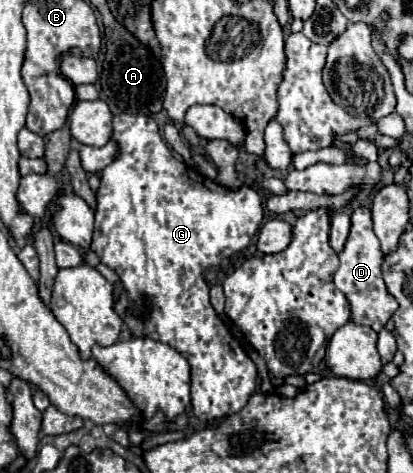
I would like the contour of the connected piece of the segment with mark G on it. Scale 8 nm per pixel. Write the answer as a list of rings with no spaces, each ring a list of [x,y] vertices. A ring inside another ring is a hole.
[[[118,114],[114,116],[114,130],[112,130],[112,140],[116,142],[118,146],[118,156],[112,164],[108,164],[102,174],[100,174],[100,188],[96,192],[96,228],[94,228],[94,240],[92,240],[92,250],[98,254],[98,258],[110,266],[118,276],[120,276],[120,282],[124,286],[124,292],[120,294],[118,298],[118,304],[116,304],[116,310],[120,314],[120,318],[124,320],[124,328],[128,328],[132,332],[132,336],[150,336],[150,338],[156,338],[160,342],[168,342],[172,348],[176,348],[180,354],[184,354],[184,358],[188,360],[190,364],[190,396],[192,396],[192,410],[194,410],[194,416],[208,422],[208,420],[216,420],[216,418],[224,418],[228,414],[234,414],[238,412],[250,398],[250,394],[254,392],[256,388],[256,366],[254,362],[248,358],[248,354],[240,348],[240,344],[232,338],[232,334],[228,332],[228,328],[224,326],[224,322],[218,318],[218,314],[214,312],[212,304],[210,304],[210,298],[208,298],[208,290],[210,286],[204,282],[204,270],[208,270],[210,266],[214,264],[220,264],[224,258],[244,250],[252,236],[256,234],[260,222],[262,222],[262,216],[264,216],[264,206],[262,206],[262,198],[258,194],[258,190],[254,188],[248,188],[248,186],[242,186],[238,190],[230,190],[222,184],[216,184],[214,180],[208,178],[208,186],[206,186],[206,178],[202,174],[196,174],[196,170],[188,170],[188,166],[182,162],[182,160],[176,160],[170,146],[160,138],[160,132],[158,132],[158,124],[150,118],[150,116],[144,116],[144,114]]]

